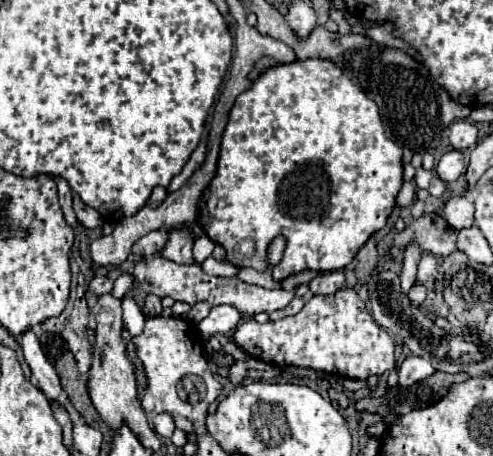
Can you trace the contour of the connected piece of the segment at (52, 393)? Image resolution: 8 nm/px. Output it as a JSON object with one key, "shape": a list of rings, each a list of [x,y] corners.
{"shape":[[[33,331],[23,333],[21,347],[23,347],[25,361],[27,361],[29,367],[31,367],[33,381],[37,383],[37,387],[43,389],[43,393],[47,395],[49,401],[61,403],[59,397],[61,397],[63,389],[61,389],[61,385],[59,385],[59,377],[57,377],[53,365],[47,361],[45,353],[41,351],[41,345],[39,345],[39,341],[37,341],[37,337],[35,337]]]}

